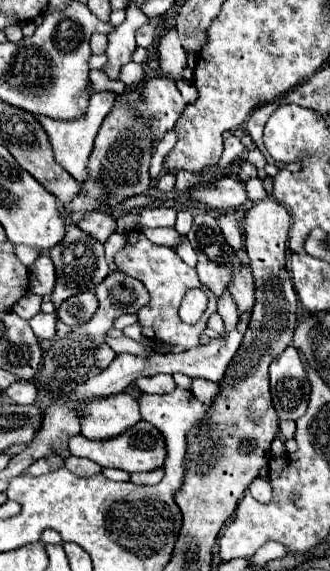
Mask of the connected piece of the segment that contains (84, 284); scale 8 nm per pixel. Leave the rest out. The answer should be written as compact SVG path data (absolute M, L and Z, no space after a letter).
M69 228L67 236L55 248L49 250L49 256L55 264L57 274L57 282L51 292L51 302L55 304L55 308L59 308L61 302L83 290L93 290L109 274L103 244L99 244L99 240L95 240L93 236L87 236L81 228Z

